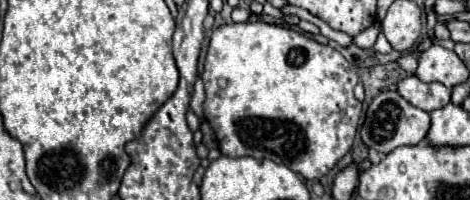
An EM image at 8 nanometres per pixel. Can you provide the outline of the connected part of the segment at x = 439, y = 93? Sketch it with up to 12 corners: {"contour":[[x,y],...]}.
{"contour":[[415,75],[401,79],[397,91],[427,113],[451,101],[443,83]]}

